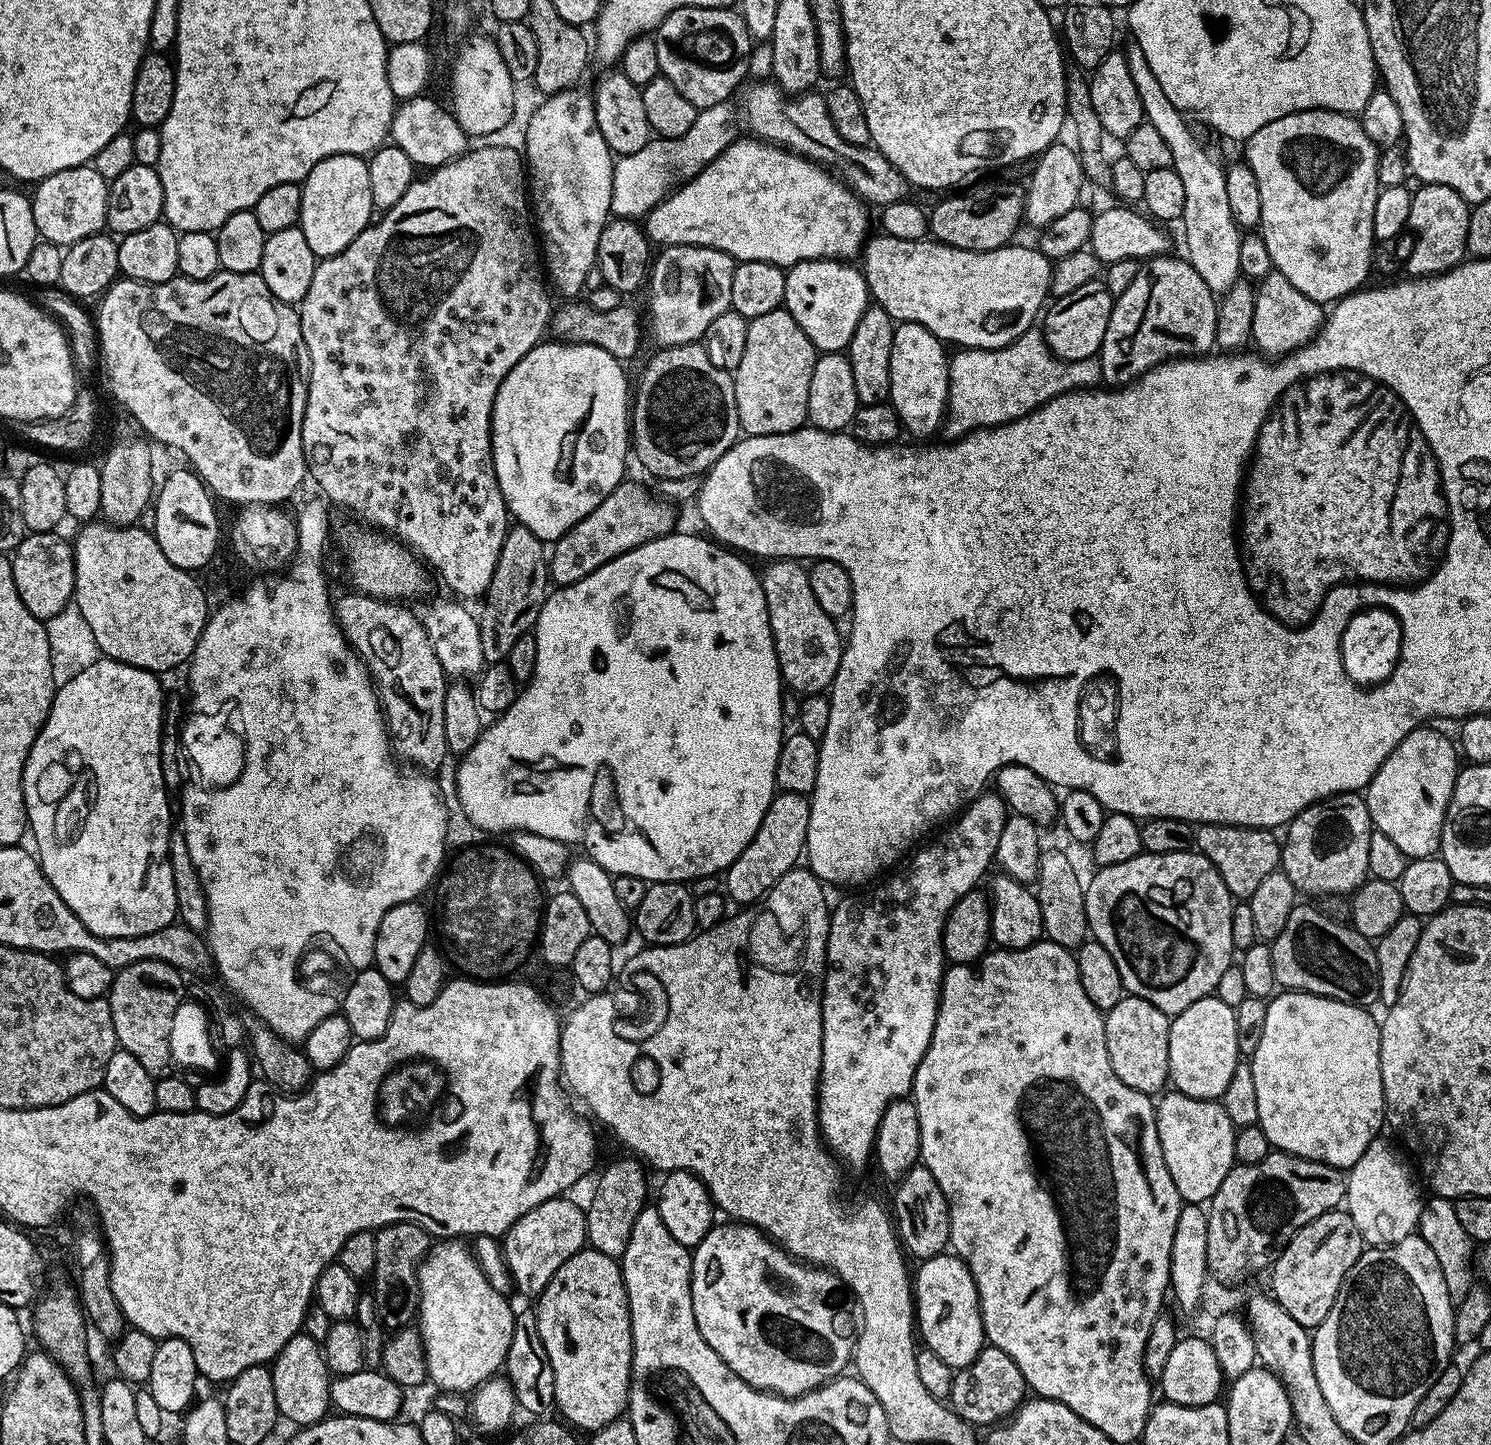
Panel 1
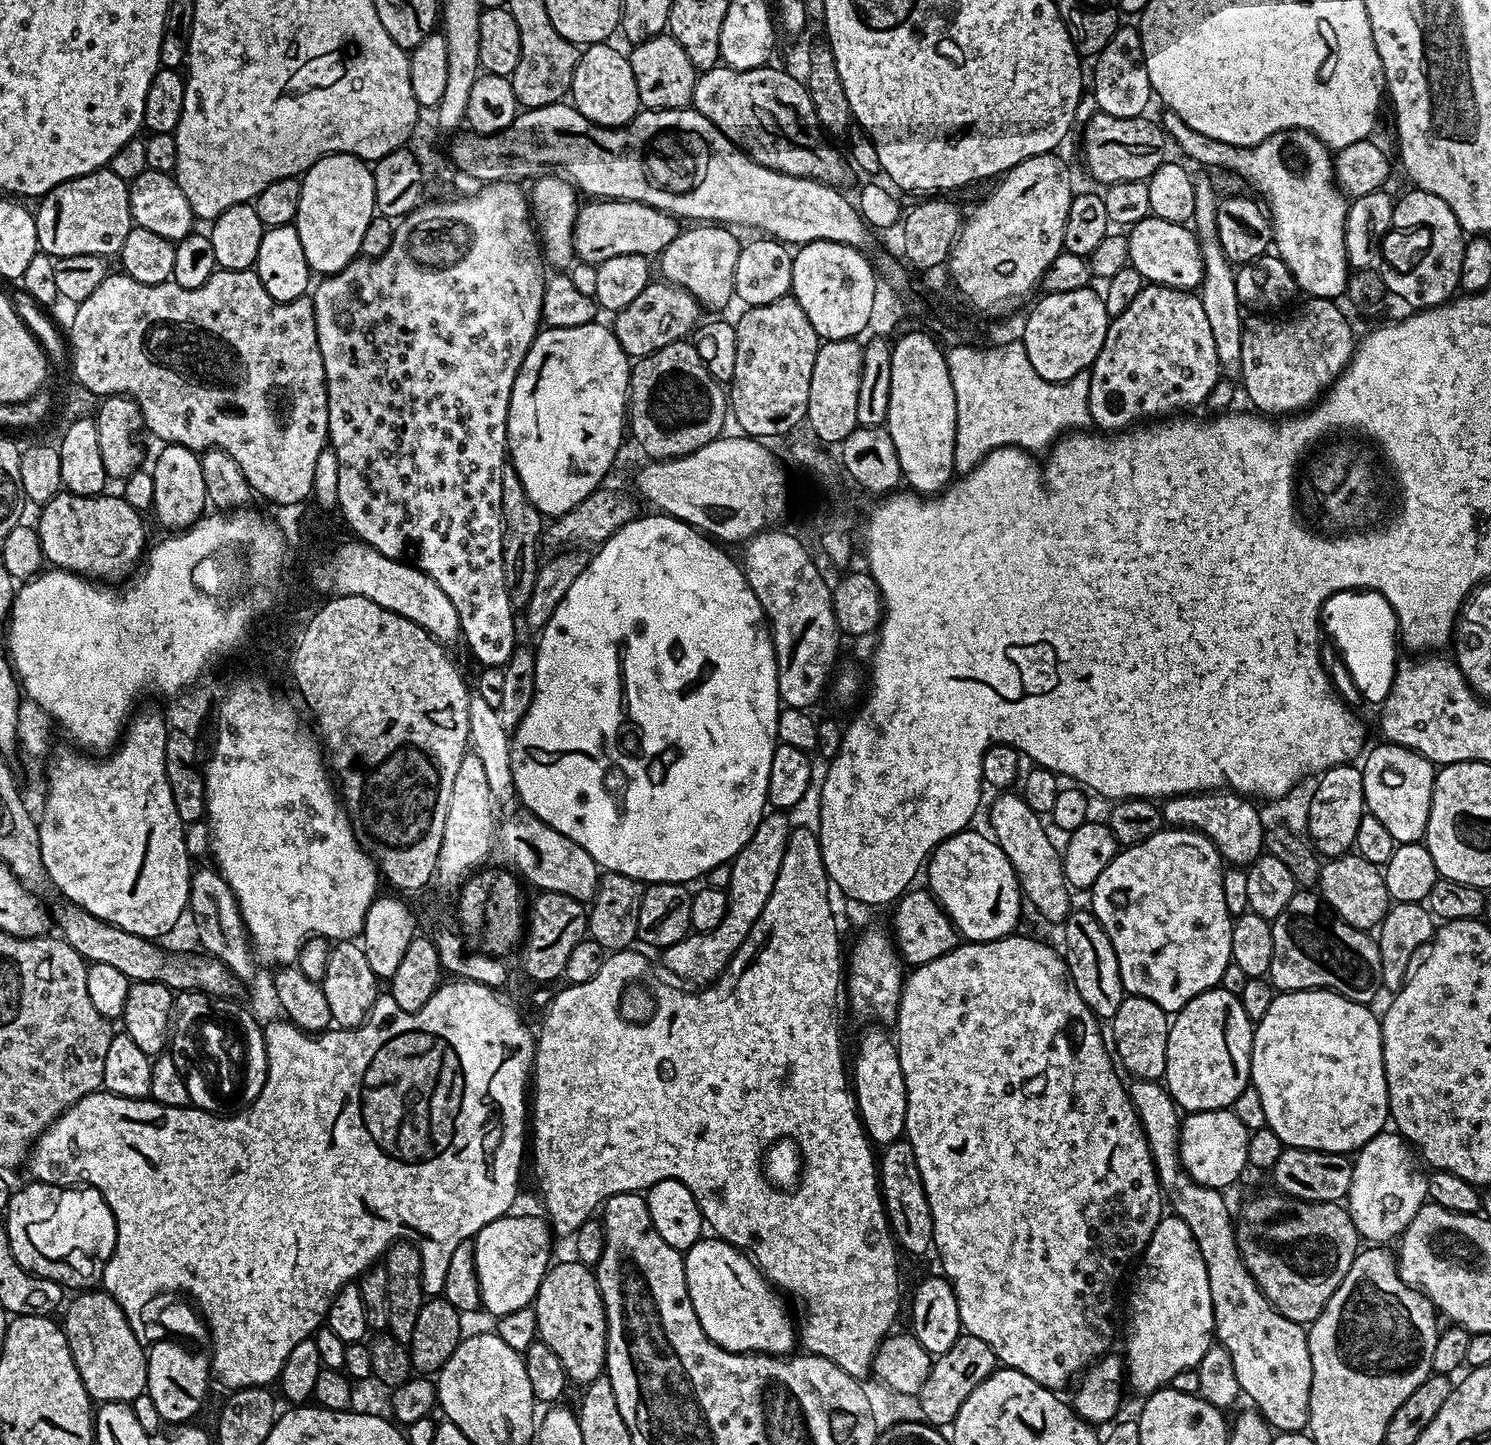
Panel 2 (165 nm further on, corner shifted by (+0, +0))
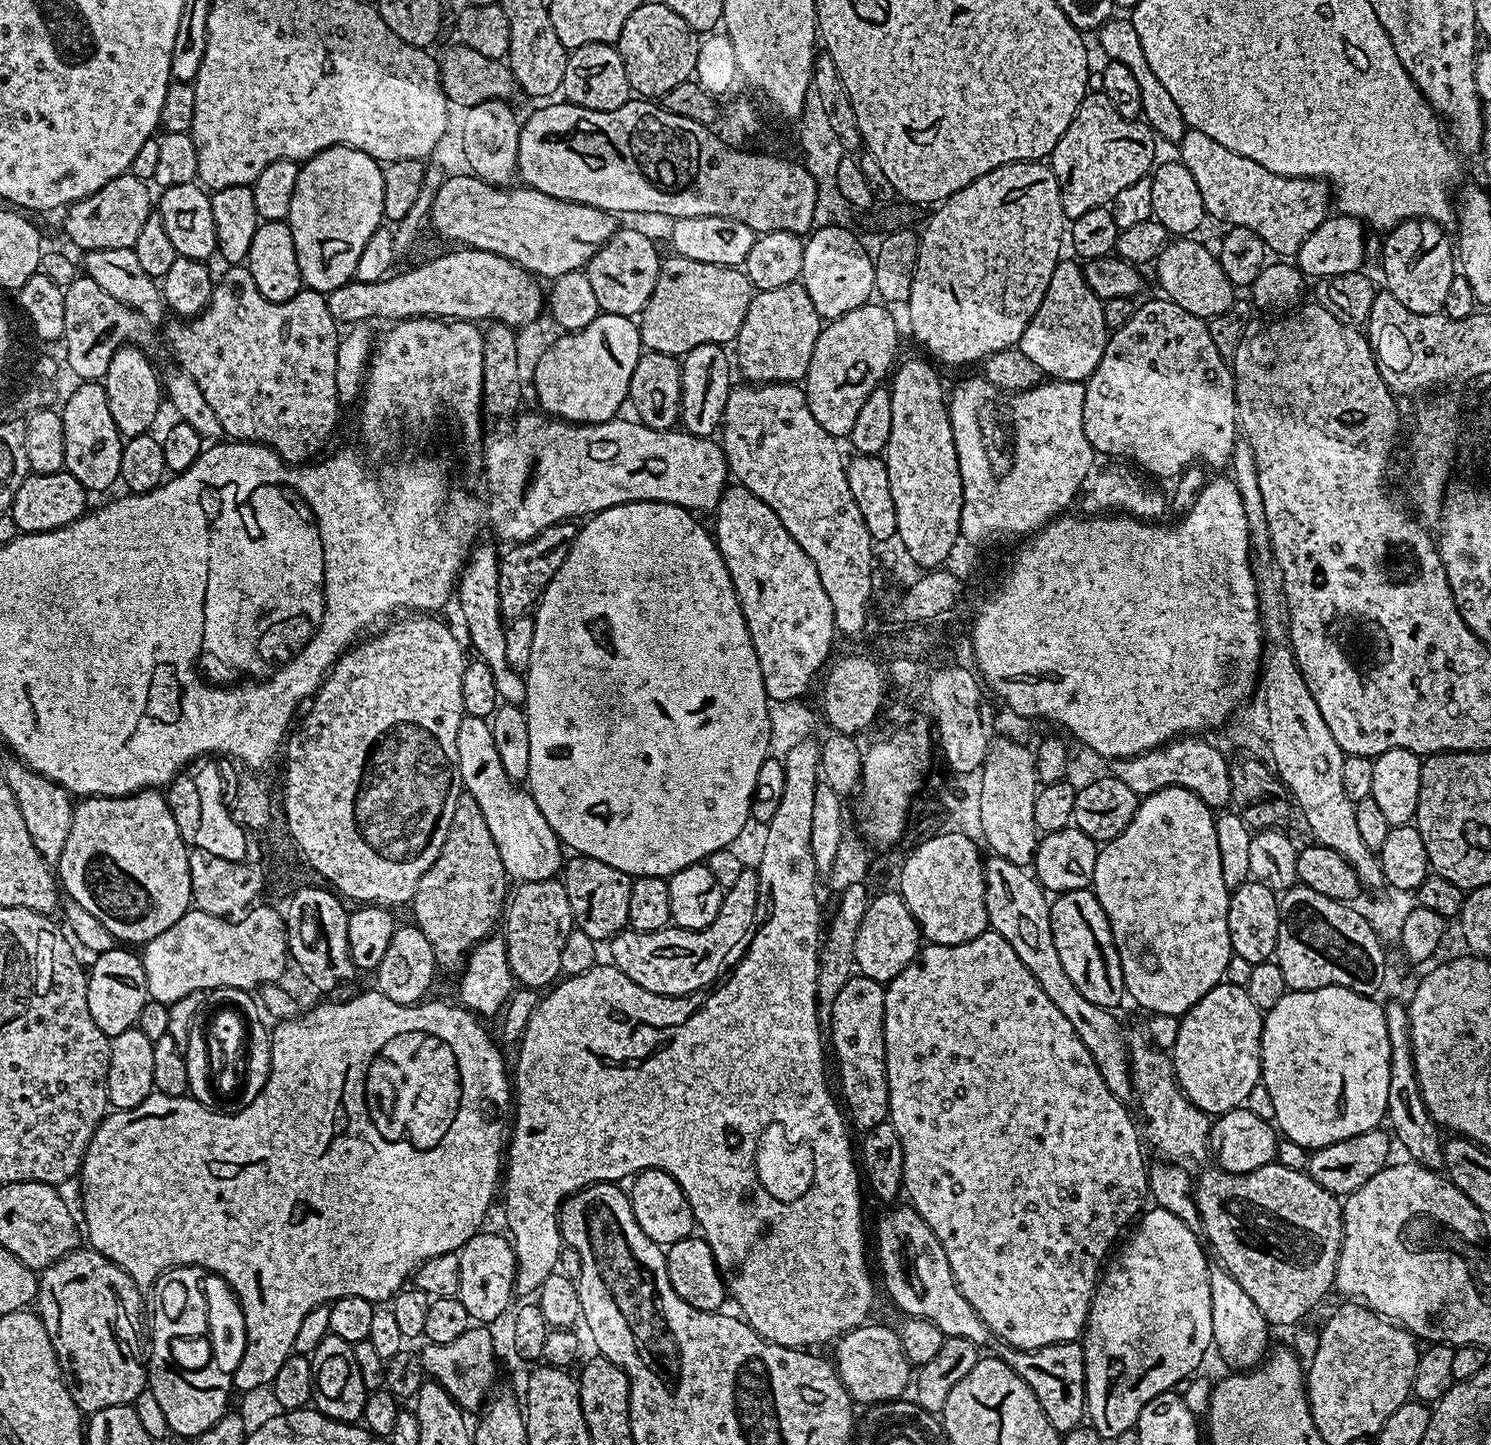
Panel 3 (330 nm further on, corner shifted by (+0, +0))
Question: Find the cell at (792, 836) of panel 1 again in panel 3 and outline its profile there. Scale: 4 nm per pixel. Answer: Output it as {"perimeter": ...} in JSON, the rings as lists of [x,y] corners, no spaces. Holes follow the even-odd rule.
{"perimeter":[[[746,866],[734,886],[725,891],[718,918],[714,918],[710,926],[702,930],[686,930],[675,926],[653,932],[625,930],[613,936],[610,941],[611,963],[615,964],[618,970],[622,970],[622,974],[626,974],[630,982],[638,982],[642,990],[650,990],[654,996],[671,998],[688,996],[691,992],[703,993],[721,979],[720,971],[724,967],[727,969],[733,957],[745,947],[757,923],[756,911],[759,908],[761,911],[760,874],[755,867]],[[716,979],[718,980],[715,982]]]}

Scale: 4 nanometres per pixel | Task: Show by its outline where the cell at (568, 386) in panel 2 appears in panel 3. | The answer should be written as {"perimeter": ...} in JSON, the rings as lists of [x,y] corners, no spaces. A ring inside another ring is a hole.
{"perimeter":[[[601,312],[590,326],[576,331],[565,331],[538,361],[532,386],[537,388],[538,405],[549,417],[566,420],[570,424],[601,424],[613,419],[626,404],[631,375],[642,353],[640,329],[631,316]]]}

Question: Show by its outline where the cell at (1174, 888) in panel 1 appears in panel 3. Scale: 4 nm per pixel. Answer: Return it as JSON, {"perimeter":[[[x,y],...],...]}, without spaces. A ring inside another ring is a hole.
{"perimeter":[[[1167,788],[1158,790],[1153,796],[1145,796],[1139,801],[1137,813],[1133,821],[1123,830],[1122,834],[1112,841],[1105,843],[1097,854],[1097,864],[1094,866],[1092,883],[1098,902],[1102,902],[1102,910],[1106,910],[1106,918],[1110,922],[1110,930],[1114,938],[1114,946],[1118,950],[1118,958],[1122,962],[1122,978],[1124,991],[1129,997],[1133,996],[1148,1014],[1170,1014],[1183,1016],[1190,1011],[1214,985],[1224,980],[1226,962],[1233,956],[1230,930],[1227,929],[1227,910],[1230,891],[1222,880],[1221,859],[1218,850],[1218,837],[1215,834],[1216,816],[1213,809],[1207,808],[1190,790],[1185,788]]]}

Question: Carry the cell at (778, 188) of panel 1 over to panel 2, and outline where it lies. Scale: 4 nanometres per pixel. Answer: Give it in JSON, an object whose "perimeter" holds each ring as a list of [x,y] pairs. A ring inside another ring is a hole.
{"perimeter":[[[596,198],[588,204],[585,203],[576,215],[572,241],[579,261],[597,265],[606,262],[606,258],[614,258],[618,254],[659,257],[660,253],[666,250],[666,246],[674,242],[681,230],[682,224],[677,217],[654,206],[629,200]]]}

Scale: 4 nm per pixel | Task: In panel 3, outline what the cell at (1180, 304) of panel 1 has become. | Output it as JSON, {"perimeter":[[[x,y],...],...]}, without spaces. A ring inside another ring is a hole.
{"perimeter":[[[1167,298],[1159,299],[1160,300],[1148,300],[1145,302],[1145,304],[1141,303],[1139,307],[1137,307],[1136,312],[1130,318],[1130,322],[1126,322],[1126,326],[1115,329],[1115,331],[1109,335],[1108,344],[1106,347],[1104,347],[1104,353],[1098,362],[1098,366],[1094,371],[1092,371],[1091,376],[1088,377],[1086,383],[1084,384],[1084,401],[1082,402],[1082,430],[1086,430],[1086,438],[1090,442],[1093,453],[1100,455],[1101,452],[1101,454],[1104,456],[1112,456],[1108,458],[1119,458],[1121,461],[1131,462],[1137,469],[1143,470],[1142,468],[1145,468],[1145,470],[1152,476],[1170,476],[1170,478],[1176,478],[1185,468],[1187,468],[1187,466],[1195,464],[1207,466],[1209,469],[1211,469],[1210,467],[1220,468],[1216,470],[1224,470],[1224,467],[1227,469],[1230,461],[1233,459],[1232,451],[1234,451],[1236,448],[1236,436],[1238,440],[1238,421],[1236,419],[1236,380],[1232,377],[1232,370],[1229,361],[1226,359],[1226,356],[1223,356],[1223,354],[1220,353],[1220,348],[1218,345],[1216,345],[1216,340],[1214,337],[1212,337],[1211,330],[1208,329],[1209,325],[1201,316],[1190,314],[1190,310],[1182,310],[1182,306],[1178,306],[1173,300]]]}

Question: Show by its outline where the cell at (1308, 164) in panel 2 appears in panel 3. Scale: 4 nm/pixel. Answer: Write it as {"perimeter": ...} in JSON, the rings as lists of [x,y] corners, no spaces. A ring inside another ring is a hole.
{"perimeter":[[[1113,18],[1107,20],[1098,29],[1099,36],[1100,48],[1108,55],[1107,59],[1126,66],[1130,70],[1130,74],[1134,74],[1134,78],[1138,78],[1138,90],[1142,90],[1140,116],[1144,123],[1152,129],[1161,141],[1173,140],[1173,142],[1179,142],[1186,131],[1182,110],[1178,110],[1178,105],[1174,103],[1174,98],[1170,98],[1166,86],[1162,86],[1162,82],[1158,82],[1158,74],[1154,70],[1150,70],[1150,61],[1146,58],[1146,50],[1142,50],[1142,38],[1138,38],[1138,30],[1134,30],[1131,19],[1119,20],[1119,18]]]}

